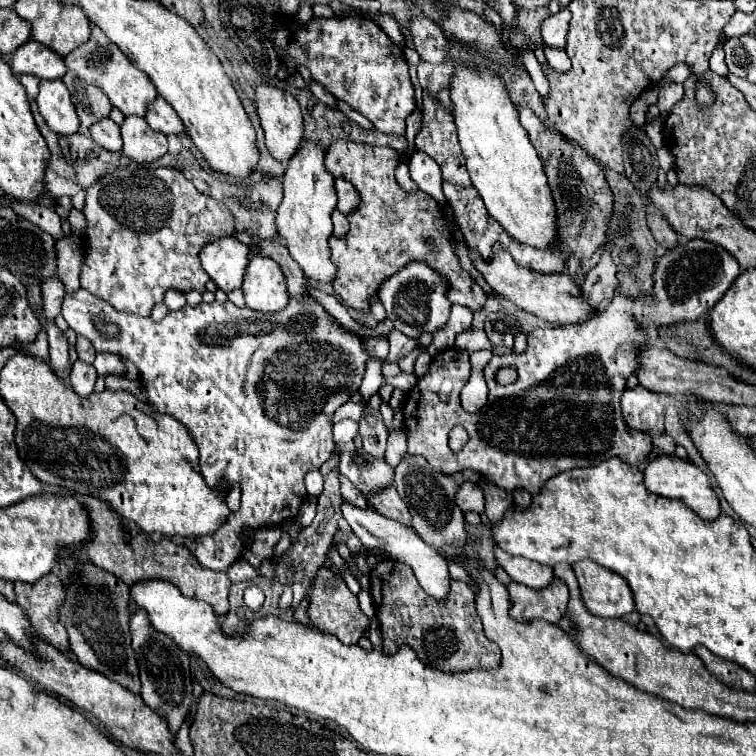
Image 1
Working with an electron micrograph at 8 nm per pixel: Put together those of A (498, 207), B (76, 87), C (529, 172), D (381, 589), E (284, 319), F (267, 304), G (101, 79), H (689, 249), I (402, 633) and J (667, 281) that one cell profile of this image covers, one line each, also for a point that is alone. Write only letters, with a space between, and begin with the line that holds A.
A C
B
D I
E
F
G
H J

